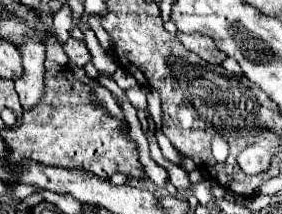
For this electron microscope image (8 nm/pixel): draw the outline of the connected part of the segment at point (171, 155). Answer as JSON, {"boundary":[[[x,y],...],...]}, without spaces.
{"boundary":[[[155,128],[155,135],[163,156],[167,160],[181,167],[181,156],[179,155],[178,151],[173,147],[169,139],[162,133],[160,128]]]}

